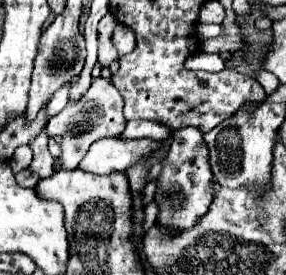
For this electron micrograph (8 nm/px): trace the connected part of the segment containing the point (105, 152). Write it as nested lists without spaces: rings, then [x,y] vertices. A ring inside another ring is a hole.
[[[102,138],[90,146],[88,154],[78,168],[92,174],[112,174],[126,172],[130,164],[142,162],[142,158],[152,156],[162,148],[162,142],[140,138],[140,140],[122,140],[122,138]]]

